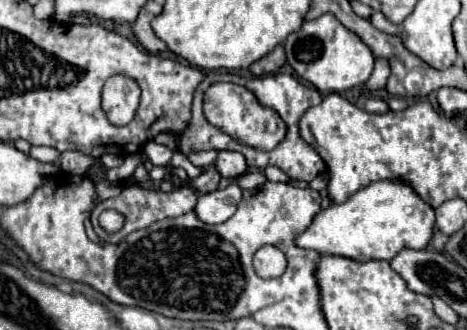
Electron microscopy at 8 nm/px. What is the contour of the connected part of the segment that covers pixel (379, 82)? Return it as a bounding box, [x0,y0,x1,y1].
[365,59,391,91]

